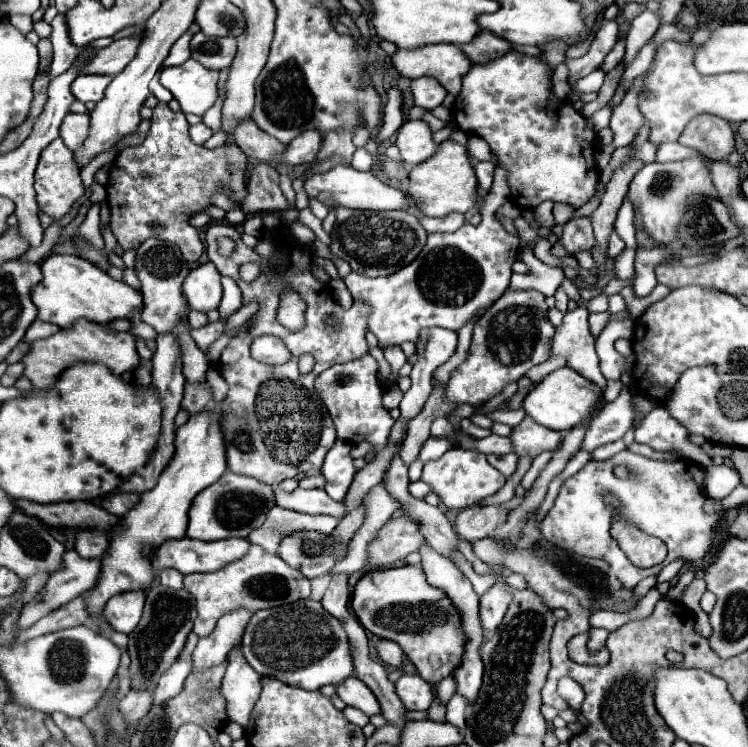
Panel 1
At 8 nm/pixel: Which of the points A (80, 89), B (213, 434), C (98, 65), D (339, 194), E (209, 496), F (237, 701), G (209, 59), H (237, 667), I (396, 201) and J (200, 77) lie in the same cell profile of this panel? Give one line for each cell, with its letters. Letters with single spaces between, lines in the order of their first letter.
A
B
C
D I
E
F H
G
J

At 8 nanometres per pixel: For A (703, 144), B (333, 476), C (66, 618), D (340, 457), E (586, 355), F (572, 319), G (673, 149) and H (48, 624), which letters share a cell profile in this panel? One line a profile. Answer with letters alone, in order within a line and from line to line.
A
B D
C H
E F
G

